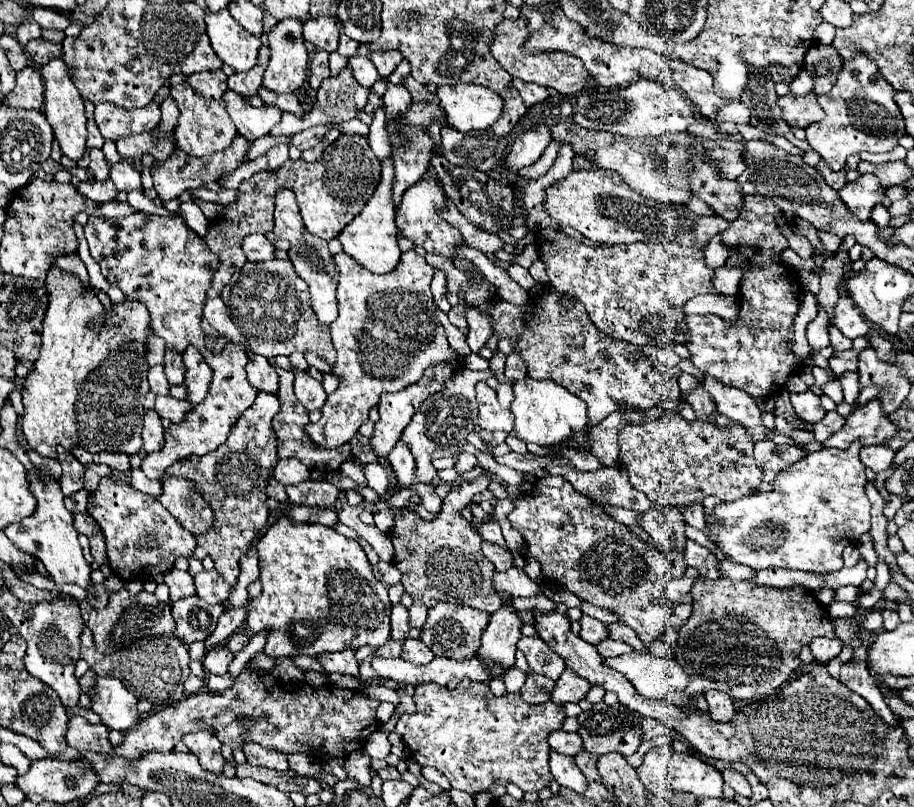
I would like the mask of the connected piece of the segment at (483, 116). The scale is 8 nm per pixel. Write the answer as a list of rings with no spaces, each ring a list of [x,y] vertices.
[[[455,84],[455,86],[437,86],[435,96],[439,98],[439,106],[445,114],[445,120],[451,128],[459,132],[469,132],[469,130],[485,130],[489,128],[503,110],[503,100],[499,94],[493,90],[479,86],[479,84]]]

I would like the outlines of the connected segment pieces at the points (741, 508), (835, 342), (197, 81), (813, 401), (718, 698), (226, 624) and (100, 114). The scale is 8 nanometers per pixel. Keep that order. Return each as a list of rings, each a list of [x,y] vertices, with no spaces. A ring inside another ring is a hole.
[[[853,442],[847,450],[823,448],[807,454],[803,460],[787,466],[773,480],[773,490],[739,498],[735,502],[717,504],[715,510],[705,516],[707,538],[729,560],[747,564],[753,570],[765,568],[795,568],[809,572],[835,572],[843,568],[841,552],[845,546],[857,544],[861,534],[869,532],[869,498],[865,494],[867,478],[859,460],[861,442]]]
[[[831,324],[831,330],[829,330],[829,338],[831,338],[833,350],[849,350],[851,348],[851,340],[845,338],[833,324]]]
[[[223,70],[199,72],[199,74],[191,74],[187,84],[193,86],[201,96],[219,100],[223,96],[223,92],[227,90],[227,76]]]
[[[809,389],[803,394],[791,394],[791,404],[793,404],[797,416],[809,424],[819,422],[827,414],[825,408],[821,406],[819,396],[813,394]]]
[[[709,690],[709,692],[705,692],[705,700],[709,704],[709,716],[713,718],[713,722],[729,722],[731,718],[735,718],[737,708],[729,694]]]
[[[247,606],[225,610],[221,614],[221,618],[219,618],[219,624],[217,624],[215,632],[205,640],[205,646],[207,648],[219,646],[225,638],[229,638],[235,630],[239,630],[243,626],[243,622],[245,622],[245,614],[247,614]]]
[[[101,102],[101,106],[95,106],[95,124],[101,136],[111,142],[117,142],[117,138],[123,136],[149,132],[157,126],[157,120],[159,120],[159,106],[153,102],[137,110],[127,110],[111,102]]]

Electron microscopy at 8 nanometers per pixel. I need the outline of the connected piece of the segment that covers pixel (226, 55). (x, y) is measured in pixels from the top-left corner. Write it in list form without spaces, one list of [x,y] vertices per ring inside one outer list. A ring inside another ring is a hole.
[[[227,8],[215,14],[207,12],[205,24],[211,46],[223,64],[233,66],[237,72],[247,72],[255,66],[263,42],[243,30],[243,26],[239,26]]]

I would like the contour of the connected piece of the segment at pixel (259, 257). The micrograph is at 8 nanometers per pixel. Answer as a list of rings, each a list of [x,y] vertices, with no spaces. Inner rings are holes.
[[[249,234],[243,238],[243,252],[251,262],[265,262],[275,258],[275,248],[263,234]]]

